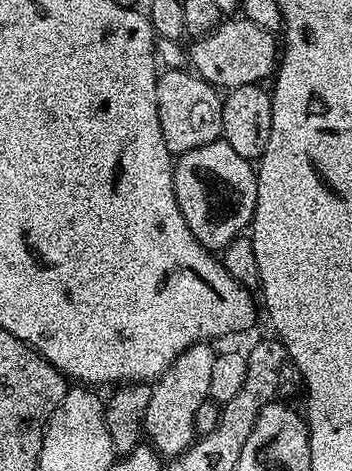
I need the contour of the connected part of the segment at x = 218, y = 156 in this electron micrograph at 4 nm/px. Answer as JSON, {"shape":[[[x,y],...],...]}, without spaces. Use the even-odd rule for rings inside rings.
{"shape":[[[224,139],[181,153],[174,161],[174,189],[188,230],[204,247],[221,250],[249,229],[254,219],[258,177],[256,168]]]}

